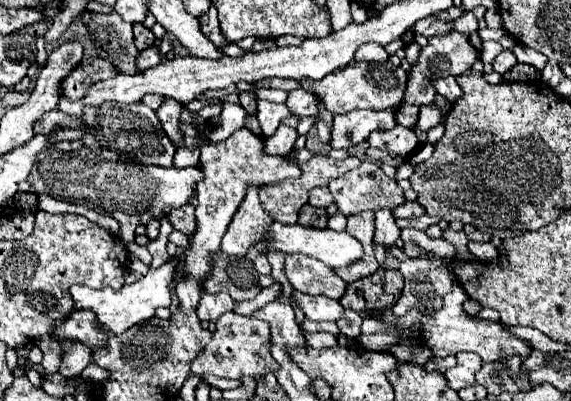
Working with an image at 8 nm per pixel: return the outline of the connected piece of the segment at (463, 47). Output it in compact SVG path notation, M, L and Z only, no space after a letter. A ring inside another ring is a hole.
M452 31L444 37L430 37L430 43L426 47L422 47L420 57L416 61L416 65L412 65L410 69L410 77L408 77L408 89L404 93L404 101L410 105L430 105L436 97L434 89L428 89L428 81L434 81L438 77L450 77L450 75L460 75L466 73L474 61L478 61L478 53L476 49L470 45L470 39L458 31Z

